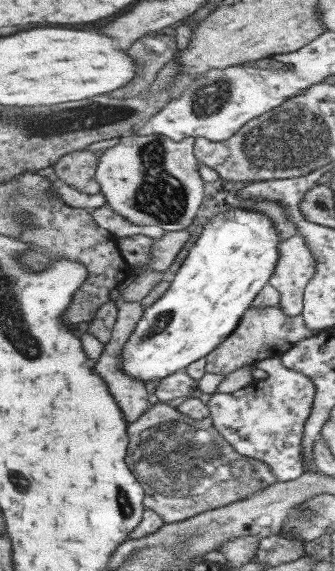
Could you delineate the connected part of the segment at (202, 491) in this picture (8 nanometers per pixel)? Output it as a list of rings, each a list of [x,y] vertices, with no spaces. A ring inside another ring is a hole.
[[[162,402],[152,405],[138,421],[129,424],[129,467],[136,473],[145,486],[145,505],[156,510],[165,523],[178,523],[180,520],[192,519],[206,511],[234,504],[250,498],[262,489],[280,481],[268,463],[246,457],[235,451],[233,443],[218,431],[214,419],[192,419],[178,411],[176,407]]]

